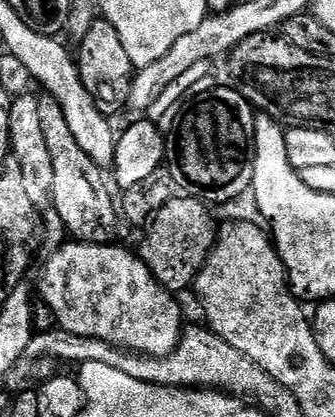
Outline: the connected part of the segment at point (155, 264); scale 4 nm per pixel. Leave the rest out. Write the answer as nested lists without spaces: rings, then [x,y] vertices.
[[[172,196],[146,227],[143,247],[138,247],[137,253],[166,290],[180,292],[186,286],[194,287],[207,257],[215,249],[217,222],[211,219],[207,210],[210,210],[208,203],[200,202],[198,198]]]

